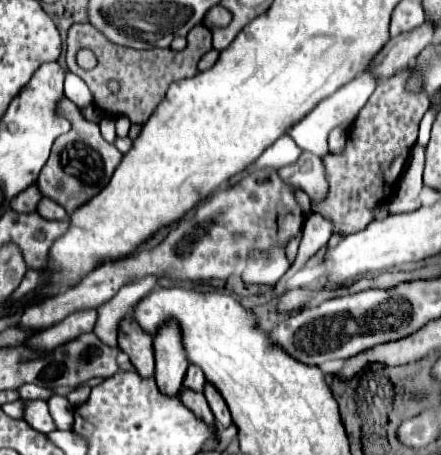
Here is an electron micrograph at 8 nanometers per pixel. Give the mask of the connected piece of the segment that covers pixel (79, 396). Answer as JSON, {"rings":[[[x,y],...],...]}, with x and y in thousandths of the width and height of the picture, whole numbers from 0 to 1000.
{"rings":[[[197,846],[175,851],[172,855],[166,855],[156,868],[152,868],[152,881],[156,881],[166,895],[175,895],[175,890],[184,890],[184,886],[193,886],[193,881],[197,881],[204,859],[206,853]]]}

